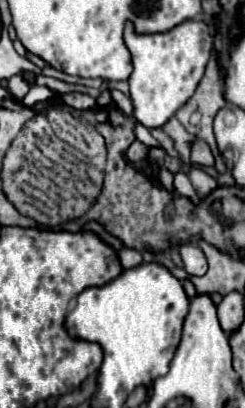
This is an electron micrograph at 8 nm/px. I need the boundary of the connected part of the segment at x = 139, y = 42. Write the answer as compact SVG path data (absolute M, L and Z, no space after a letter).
M185 21L169 33L137 35L127 25L125 45L133 63L133 73L129 77L133 117L147 129L159 129L185 105L201 81L213 47L209 29L205 29L205 21Z

